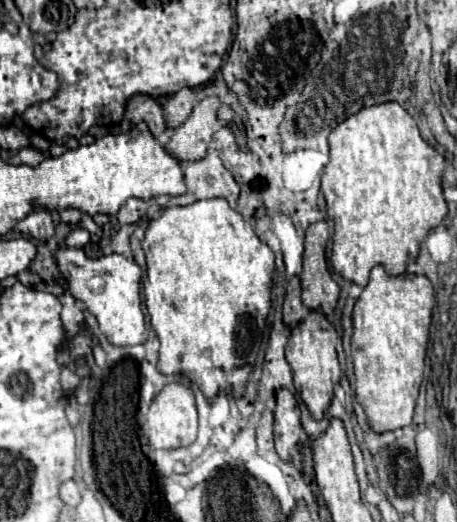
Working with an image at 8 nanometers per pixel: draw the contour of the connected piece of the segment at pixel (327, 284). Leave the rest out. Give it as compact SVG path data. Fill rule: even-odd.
M324 220L312 224L306 230L304 270L300 274L304 306L322 312L326 316L332 314L340 296L340 288L328 272L328 262L326 262L328 236L330 236L330 228Z

